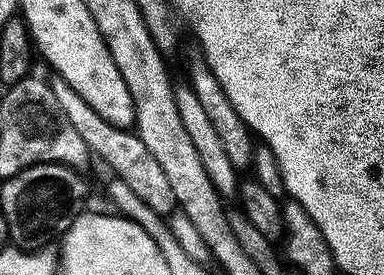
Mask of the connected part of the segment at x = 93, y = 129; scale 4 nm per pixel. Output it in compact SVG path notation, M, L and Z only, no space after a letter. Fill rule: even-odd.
M55 77L50 82L50 87L56 100L60 100L64 116L68 116L72 128L76 128L76 133L84 139L84 144L88 144L91 155L97 161L99 158L104 165L110 166L111 175L128 184L132 191L140 196L140 200L153 211L165 216L173 215L178 210L176 192L172 192L168 175L164 173L164 168L160 168L156 156L148 152L144 140L140 140L137 133L108 124L108 120L104 120L104 116L100 116L100 112L96 112L96 108L92 108L92 104L88 104L88 100L84 100L84 96L80 96L80 92L76 92L76 88L69 86L63 78Z

